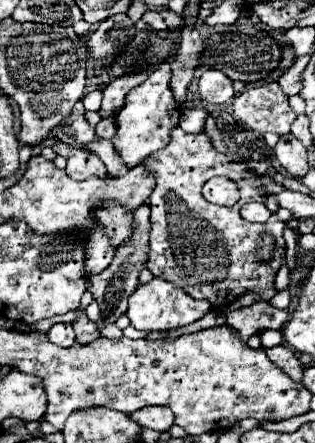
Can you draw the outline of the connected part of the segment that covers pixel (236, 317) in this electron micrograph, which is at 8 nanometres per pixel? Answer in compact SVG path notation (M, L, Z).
M256 301L250 307L234 309L226 315L226 323L240 333L240 339L242 339L244 345L248 343L248 339L254 333L260 333L260 331L266 331L266 329L280 331L286 321L288 321L288 313L274 309L266 301Z

